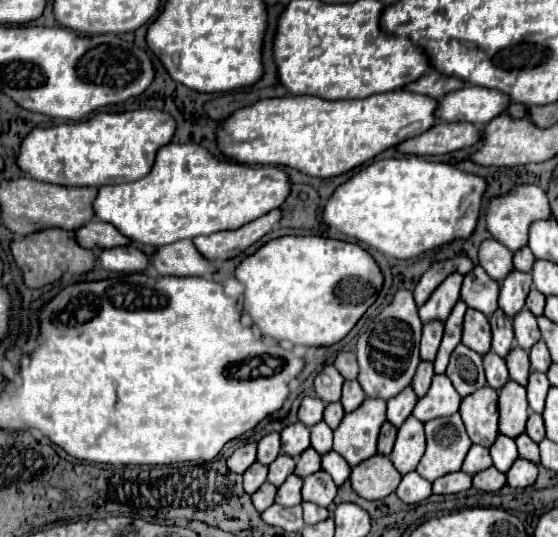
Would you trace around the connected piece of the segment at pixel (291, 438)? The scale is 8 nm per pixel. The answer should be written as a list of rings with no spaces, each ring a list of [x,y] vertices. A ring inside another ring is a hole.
[[[301,422],[287,426],[281,432],[281,450],[291,456],[291,458],[299,458],[307,448],[309,448],[309,428]]]

